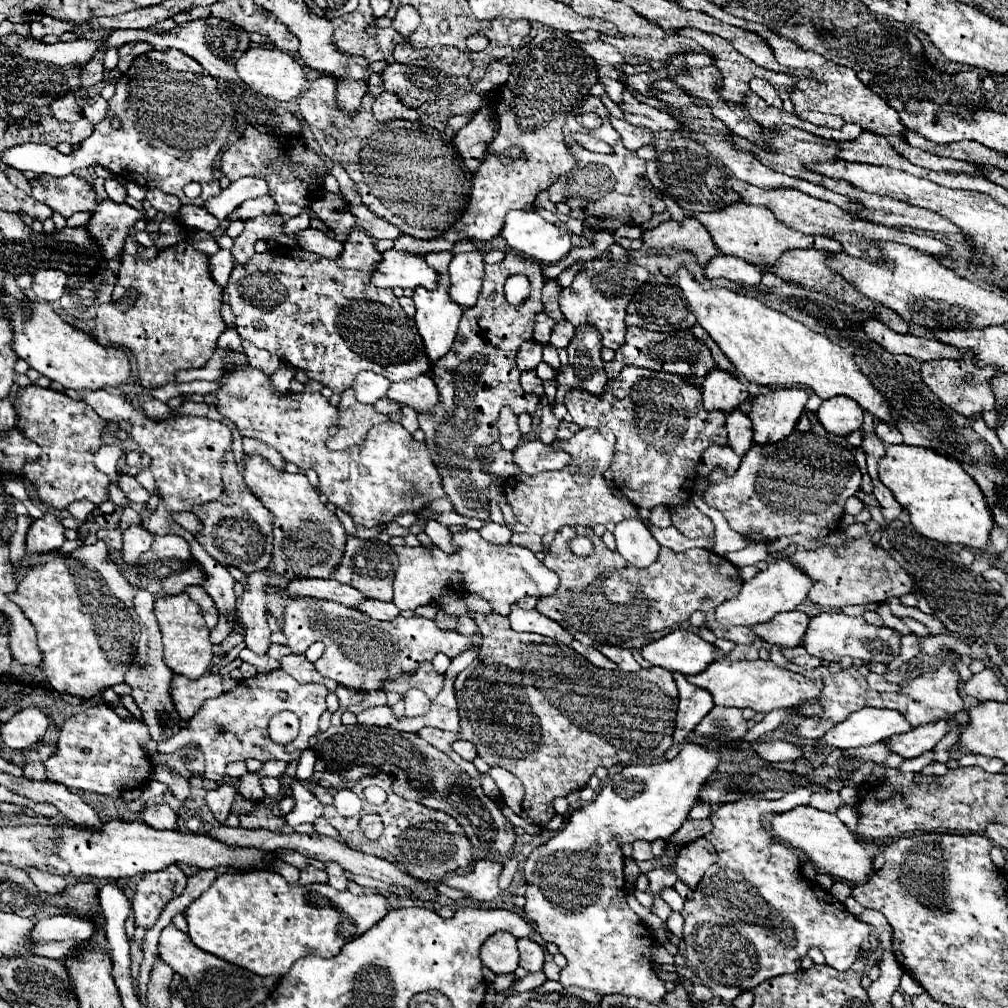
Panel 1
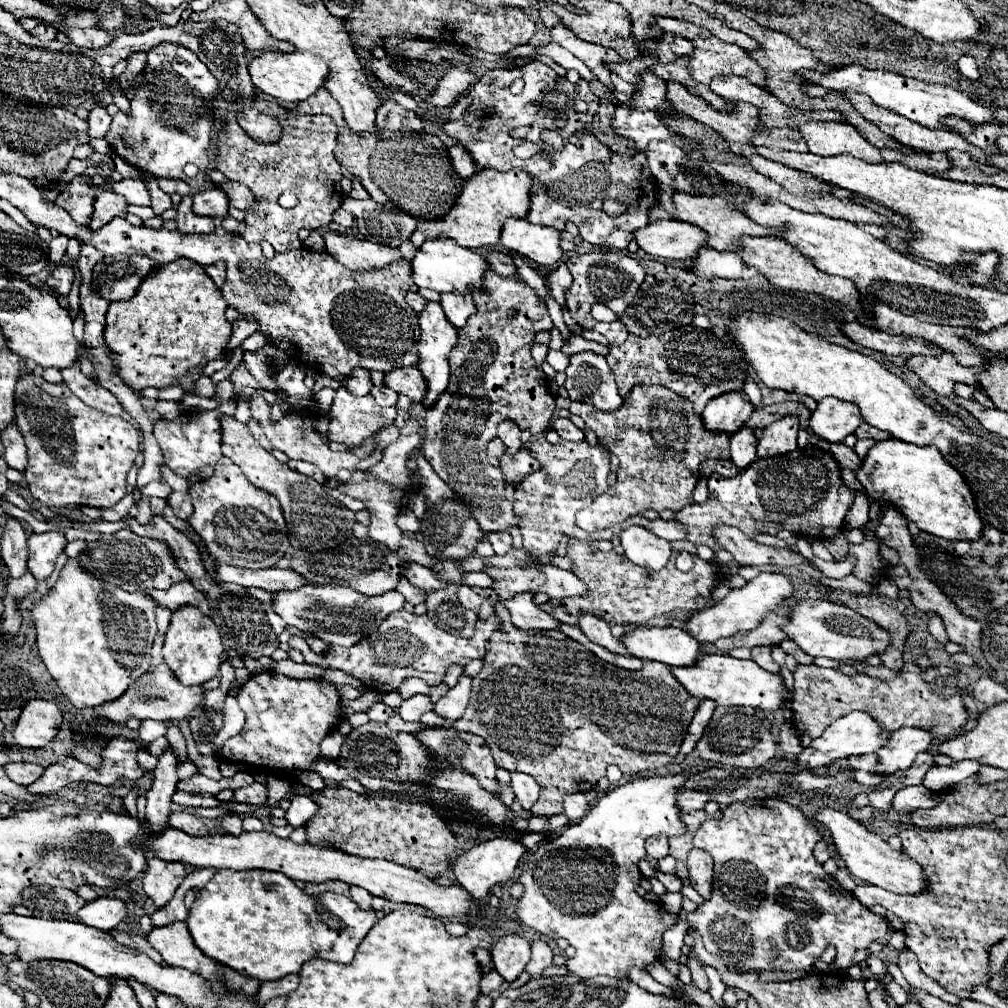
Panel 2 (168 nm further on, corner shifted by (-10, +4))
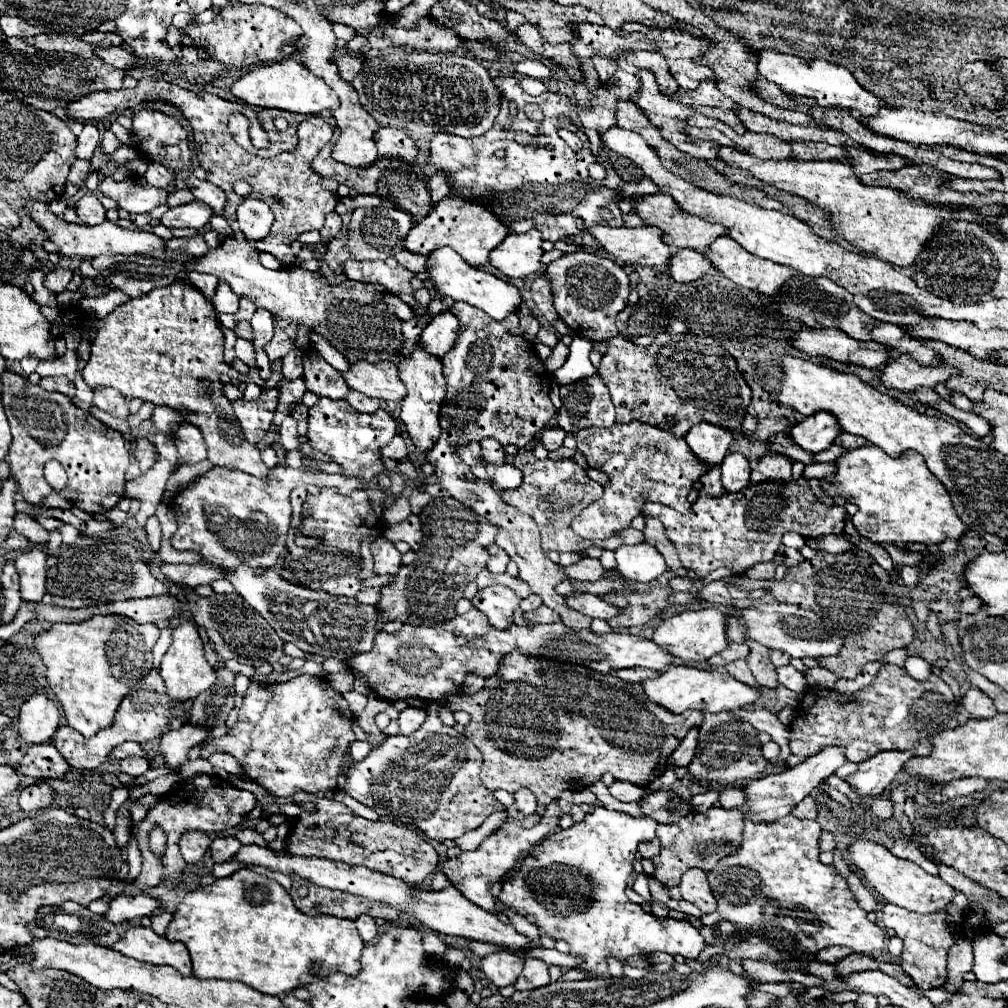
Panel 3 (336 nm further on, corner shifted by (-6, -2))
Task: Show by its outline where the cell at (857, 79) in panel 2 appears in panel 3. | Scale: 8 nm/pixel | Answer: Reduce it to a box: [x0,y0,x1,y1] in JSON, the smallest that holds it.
[756,50,884,114]

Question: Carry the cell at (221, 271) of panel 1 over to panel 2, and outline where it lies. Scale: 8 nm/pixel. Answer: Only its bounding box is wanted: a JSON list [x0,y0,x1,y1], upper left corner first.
[204,262,226,288]

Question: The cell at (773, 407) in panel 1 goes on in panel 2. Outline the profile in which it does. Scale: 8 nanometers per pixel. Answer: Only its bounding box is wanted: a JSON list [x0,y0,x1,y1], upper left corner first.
[758,414,800,458]

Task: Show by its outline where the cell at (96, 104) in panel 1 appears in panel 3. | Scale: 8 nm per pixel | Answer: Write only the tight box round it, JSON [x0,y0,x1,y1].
[76,124,100,160]

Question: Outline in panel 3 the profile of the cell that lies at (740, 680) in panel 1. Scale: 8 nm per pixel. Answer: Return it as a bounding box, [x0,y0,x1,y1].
[640,666,762,714]

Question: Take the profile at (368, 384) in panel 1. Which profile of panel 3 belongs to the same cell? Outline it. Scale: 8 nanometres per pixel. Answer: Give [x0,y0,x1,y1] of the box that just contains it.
[304,352,350,400]

